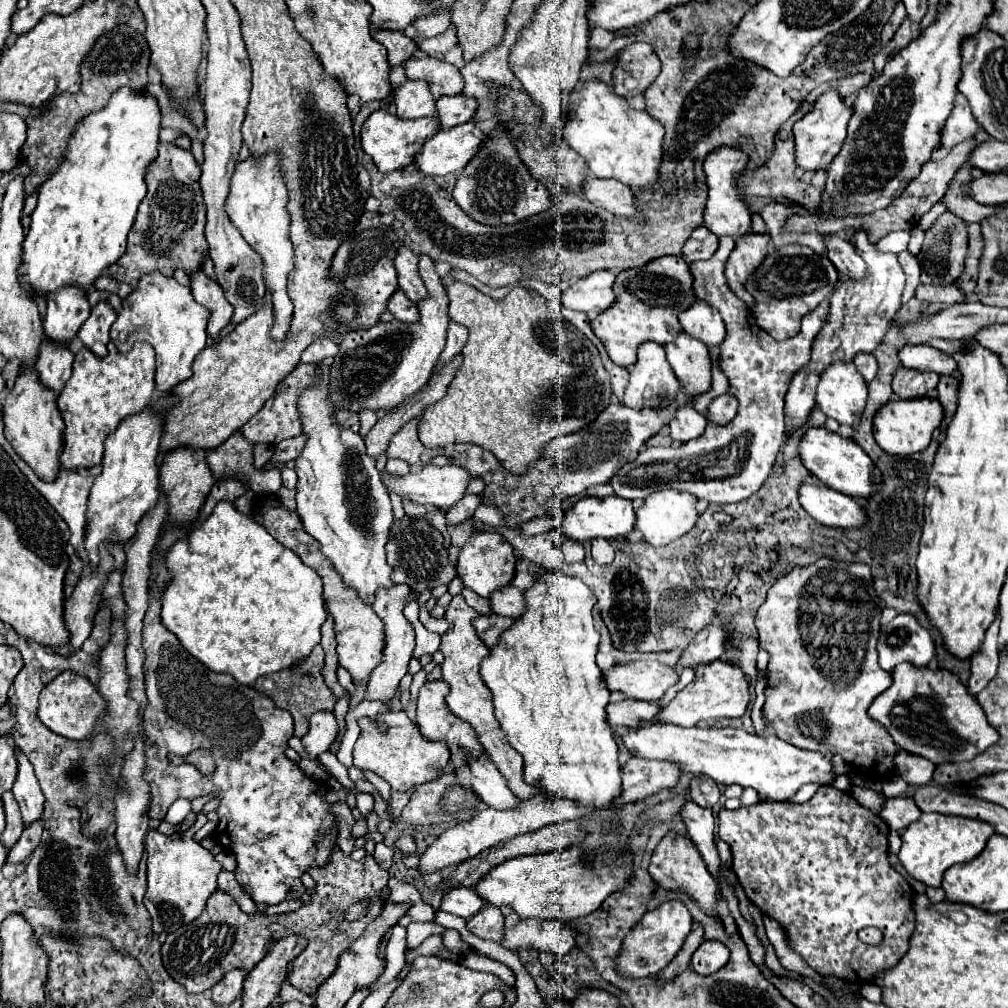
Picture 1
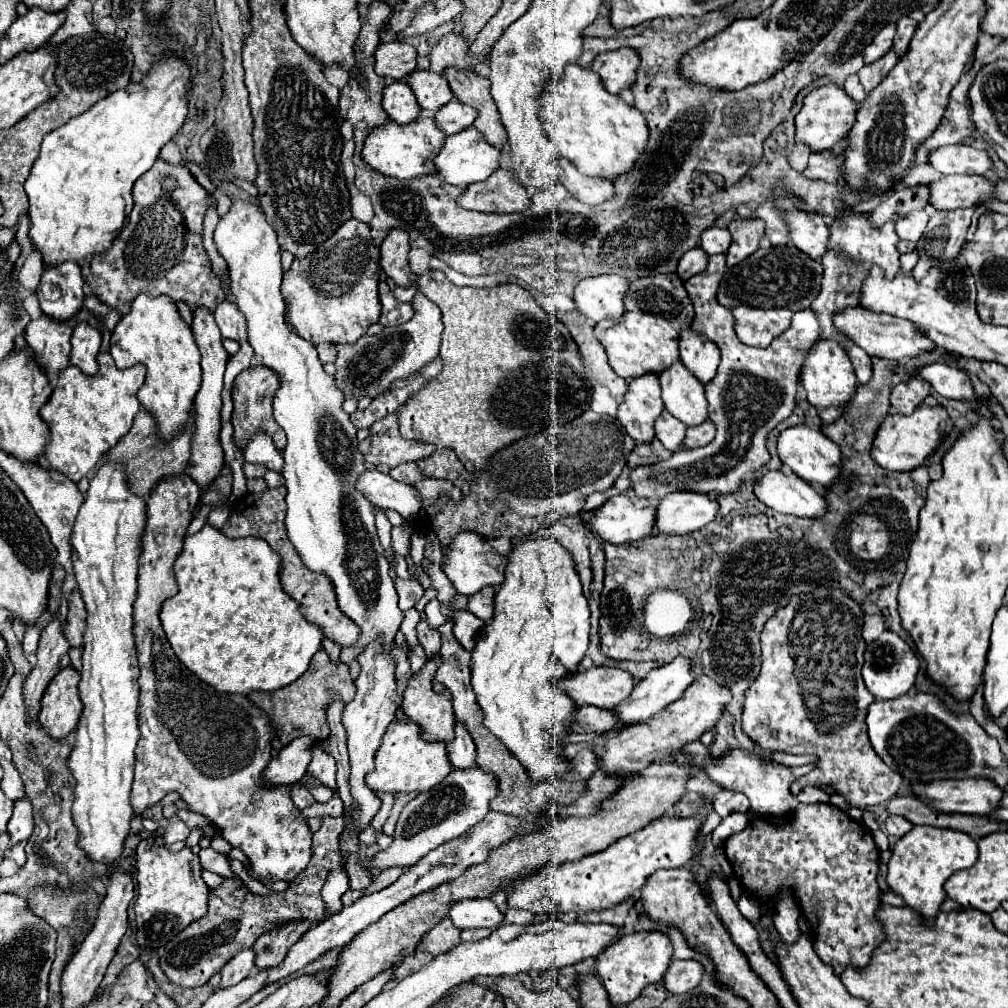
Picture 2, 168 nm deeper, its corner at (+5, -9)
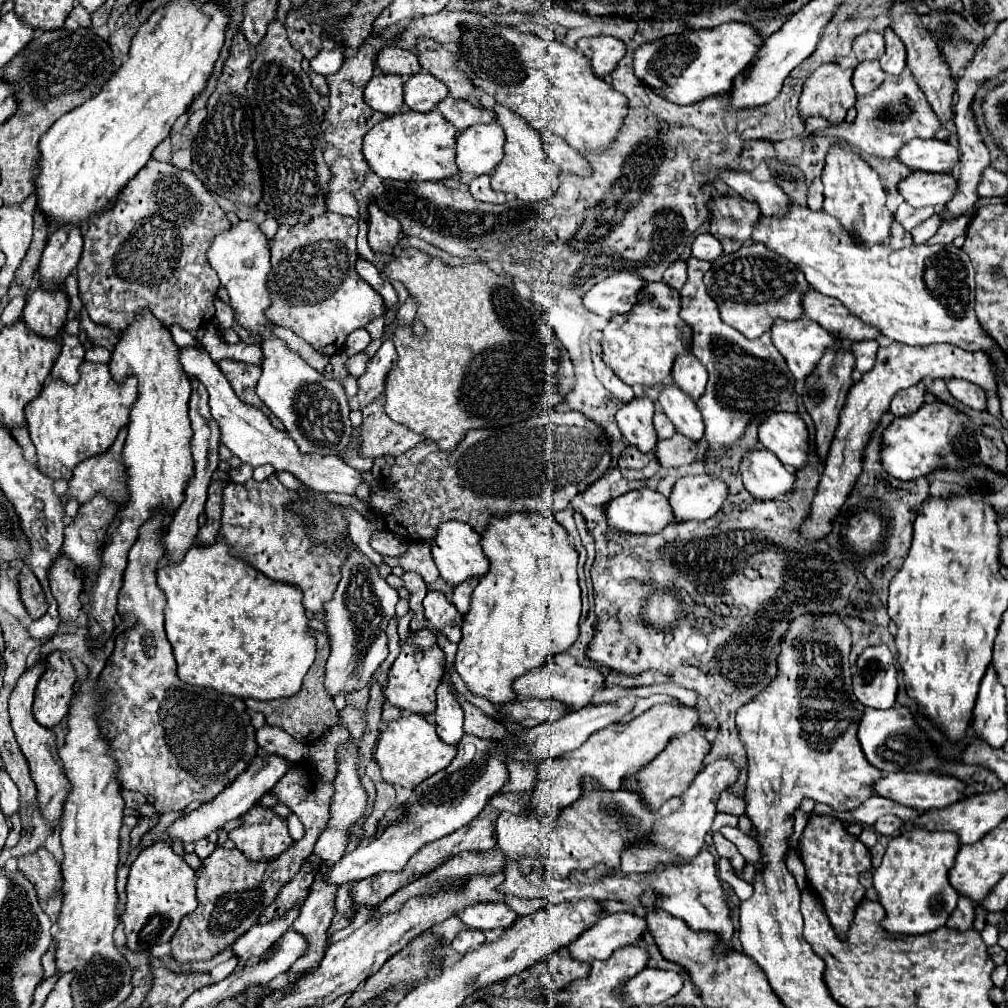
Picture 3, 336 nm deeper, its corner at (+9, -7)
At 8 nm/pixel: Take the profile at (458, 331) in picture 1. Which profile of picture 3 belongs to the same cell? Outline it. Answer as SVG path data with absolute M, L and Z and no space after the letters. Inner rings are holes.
M386 339L382 343L382 347L376 351L376 355L372 357L366 373L362 375L362 379L358 379L360 391L356 397L352 397L350 409L352 411L360 411L366 405L370 405L372 401L380 399L384 395L384 387L386 387L386 377L390 373L390 369L398 363L398 353L396 347L390 339Z

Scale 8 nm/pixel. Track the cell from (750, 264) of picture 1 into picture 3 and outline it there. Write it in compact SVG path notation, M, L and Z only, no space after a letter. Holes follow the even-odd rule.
M728 193L720 199L712 199L710 209L710 233L720 239L720 243L724 245L724 253L734 253L750 241L760 217L758 205L746 201L744 197Z

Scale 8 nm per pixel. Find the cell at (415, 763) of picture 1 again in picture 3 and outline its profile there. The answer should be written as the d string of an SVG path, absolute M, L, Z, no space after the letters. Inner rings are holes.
M408 715L396 721L390 721L386 731L380 735L380 741L374 751L374 759L380 767L382 779L390 785L400 785L414 789L430 775L446 769L456 755L454 745L442 745L442 739L436 735L434 723L422 715Z

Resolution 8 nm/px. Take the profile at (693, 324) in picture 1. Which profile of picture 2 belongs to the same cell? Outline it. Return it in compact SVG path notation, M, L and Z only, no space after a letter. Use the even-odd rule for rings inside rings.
M686 329L680 335L680 361L684 367L690 367L690 371L694 371L694 377L702 385L706 385L716 375L720 351L712 341L700 337L692 329Z

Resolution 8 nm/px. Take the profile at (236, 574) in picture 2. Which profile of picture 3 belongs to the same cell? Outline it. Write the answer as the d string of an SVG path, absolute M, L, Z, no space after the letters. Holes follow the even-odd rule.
M224 543L192 545L184 559L158 569L158 585L166 593L166 635L174 649L178 675L184 683L210 687L242 699L278 699L298 693L316 655L316 639L308 625L298 587L278 583L230 553Z

